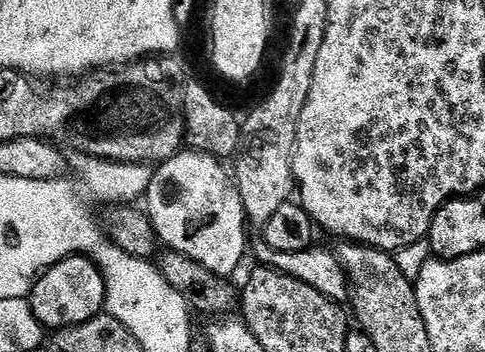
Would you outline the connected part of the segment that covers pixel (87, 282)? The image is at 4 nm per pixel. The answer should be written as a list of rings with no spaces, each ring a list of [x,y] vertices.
[[[72,254],[39,274],[37,282],[30,290],[28,301],[36,320],[43,328],[55,331],[62,326],[84,324],[84,320],[92,320],[97,314],[103,313],[106,304],[102,269],[91,258]]]

